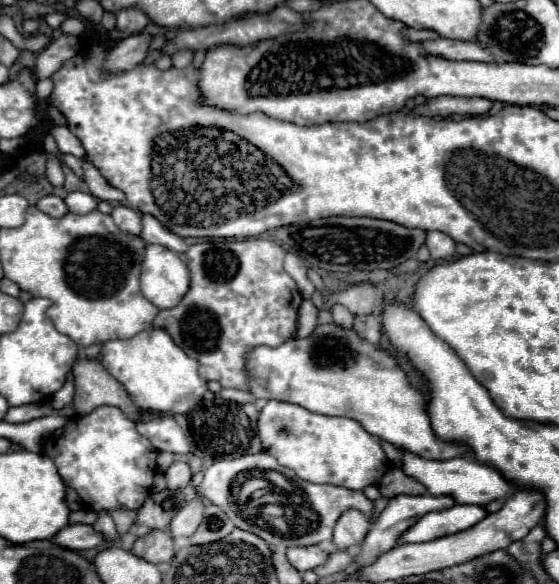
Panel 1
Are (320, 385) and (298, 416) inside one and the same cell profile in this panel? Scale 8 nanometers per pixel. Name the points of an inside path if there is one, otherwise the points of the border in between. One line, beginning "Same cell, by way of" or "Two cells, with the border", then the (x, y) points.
Two cells, with the border (263, 402), (280, 400), (298, 404), (317, 414), (353, 418), (353, 420), (360, 422), (369, 434), (372, 434), (379, 440)

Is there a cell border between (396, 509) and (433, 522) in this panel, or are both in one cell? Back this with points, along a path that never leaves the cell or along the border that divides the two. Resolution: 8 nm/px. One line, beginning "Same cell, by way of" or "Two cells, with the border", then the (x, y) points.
Two cells, with the border (399, 542), (399, 538), (411, 526), (414, 526), (419, 521), (419, 518), (422, 518), (429, 512), (452, 508), (456, 503)

